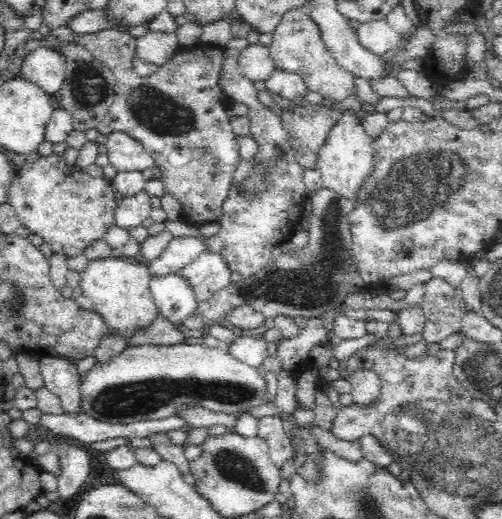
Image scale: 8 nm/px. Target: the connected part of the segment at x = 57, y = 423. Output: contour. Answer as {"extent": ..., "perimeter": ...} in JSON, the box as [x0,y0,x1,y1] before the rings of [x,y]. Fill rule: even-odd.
{"extent":[38,413,192,445],"perimeter":[[[43,413],[42,420],[38,423],[40,427],[45,428],[52,435],[57,438],[72,439],[83,443],[84,445],[94,444],[94,442],[102,442],[102,440],[112,440],[112,438],[128,438],[127,440],[132,440],[132,438],[149,438],[150,436],[156,436],[156,434],[167,434],[170,430],[182,430],[186,434],[192,432],[192,425],[182,419],[182,415],[177,413],[172,414],[172,416],[161,418],[158,420],[143,420],[136,421],[128,424],[112,424],[109,422],[104,422],[88,416],[86,413],[76,416],[75,414],[46,414]]]}

